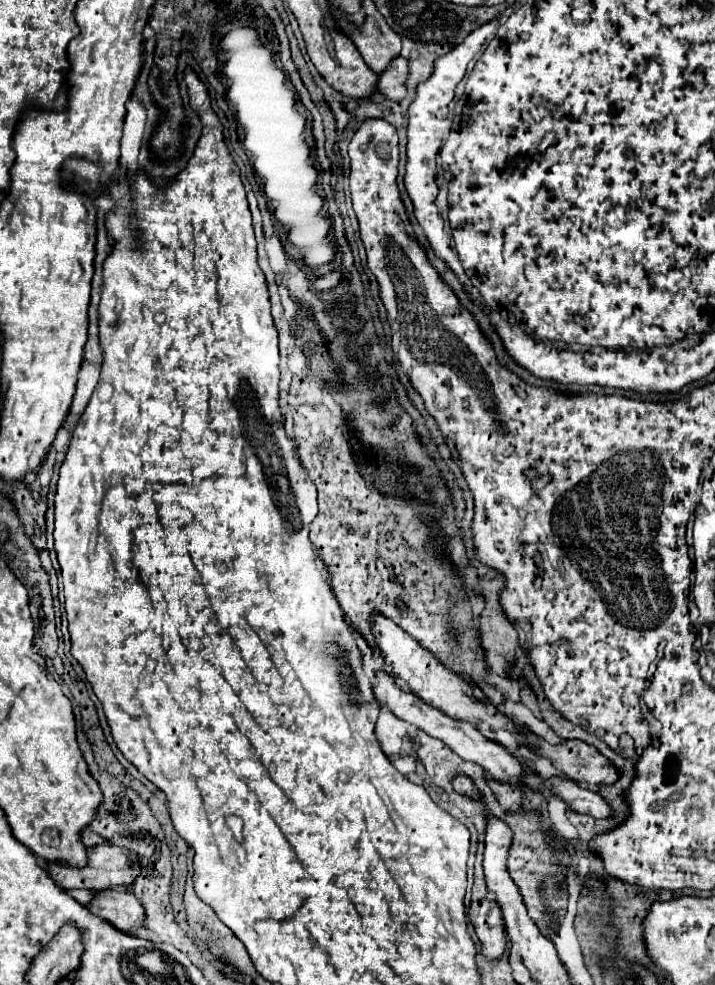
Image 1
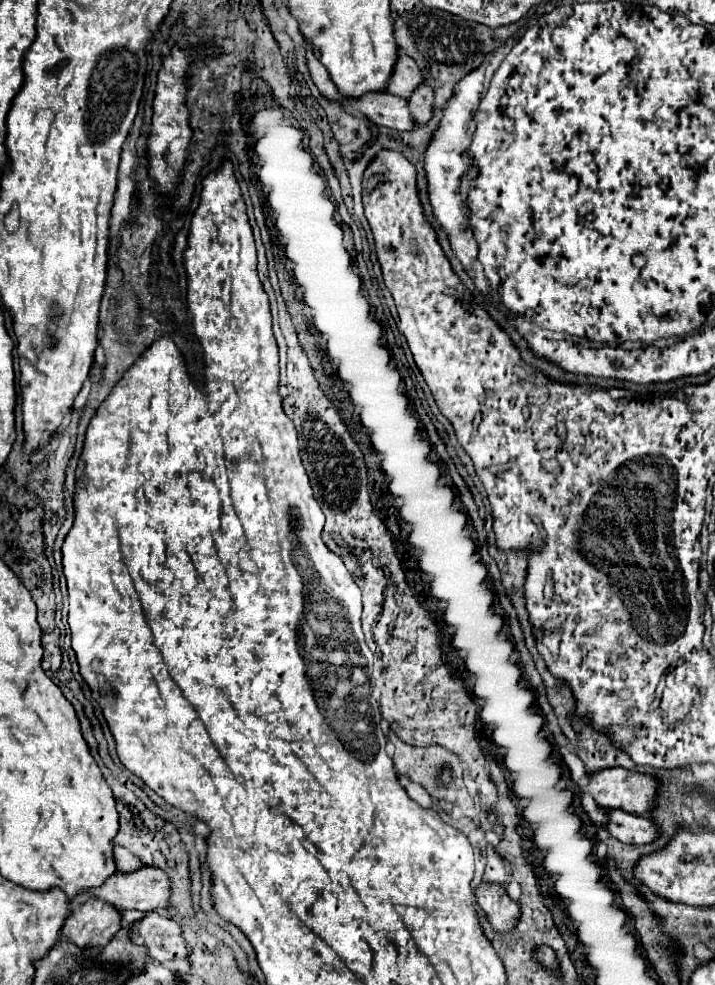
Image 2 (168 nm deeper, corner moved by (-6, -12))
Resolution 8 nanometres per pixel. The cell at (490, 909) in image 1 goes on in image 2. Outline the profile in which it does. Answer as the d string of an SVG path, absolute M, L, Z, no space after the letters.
M479 885L477 891L477 903L485 911L487 921L491 923L493 931L497 933L509 933L515 929L519 919L519 905L513 903L507 895L507 891L499 885Z

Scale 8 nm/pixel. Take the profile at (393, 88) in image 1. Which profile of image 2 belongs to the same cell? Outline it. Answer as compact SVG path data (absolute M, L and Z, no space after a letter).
M421 83L409 99L409 111L417 123L427 123L431 119L431 103L433 103L433 89Z

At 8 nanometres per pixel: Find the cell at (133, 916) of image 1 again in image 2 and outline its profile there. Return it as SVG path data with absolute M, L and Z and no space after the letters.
M149 911L143 919L129 925L131 943L147 947L153 961L165 963L171 959L185 959L189 945L181 937L179 925L167 917L165 911Z

